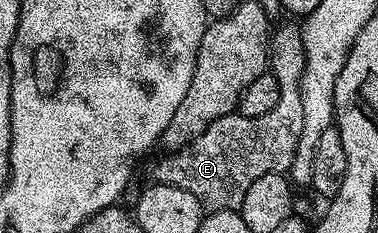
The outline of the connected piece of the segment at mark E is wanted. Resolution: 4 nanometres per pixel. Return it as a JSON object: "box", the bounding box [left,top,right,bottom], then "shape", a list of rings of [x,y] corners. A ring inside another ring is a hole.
{"box":[152,24,304,212],"shape":[[[285,24],[271,36],[271,73],[278,80],[279,100],[265,117],[252,120],[230,114],[211,122],[185,148],[170,151],[153,168],[152,179],[158,184],[179,186],[199,198],[202,209],[209,212],[240,209],[247,186],[263,174],[288,173],[299,142],[298,129],[303,126],[300,80],[304,72],[304,38],[296,24]]]}

